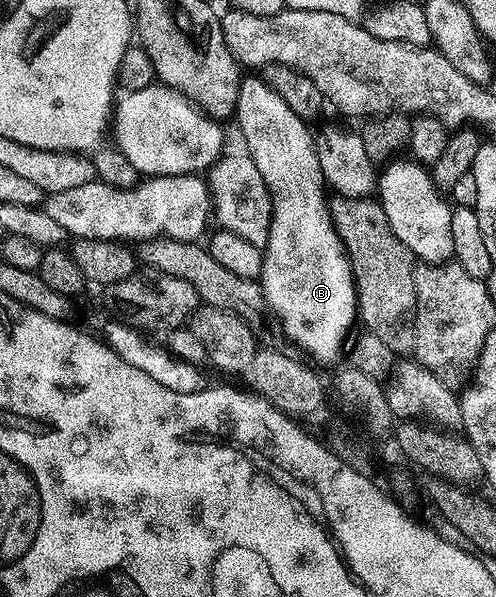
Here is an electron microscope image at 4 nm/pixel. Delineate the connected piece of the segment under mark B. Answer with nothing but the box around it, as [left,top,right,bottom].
[234,77,357,363]

